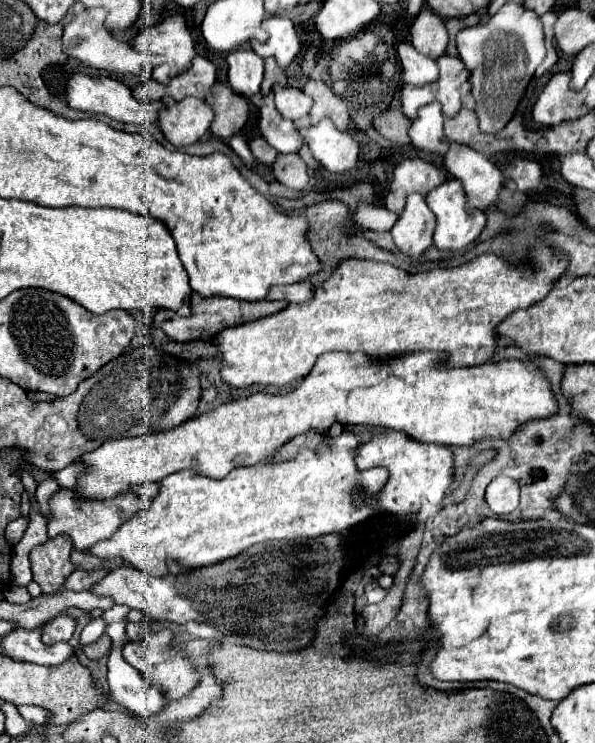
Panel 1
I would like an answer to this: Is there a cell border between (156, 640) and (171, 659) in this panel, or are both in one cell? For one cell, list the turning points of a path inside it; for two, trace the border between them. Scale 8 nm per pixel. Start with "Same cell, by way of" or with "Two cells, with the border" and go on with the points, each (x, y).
Same cell, by way of (161, 650)

